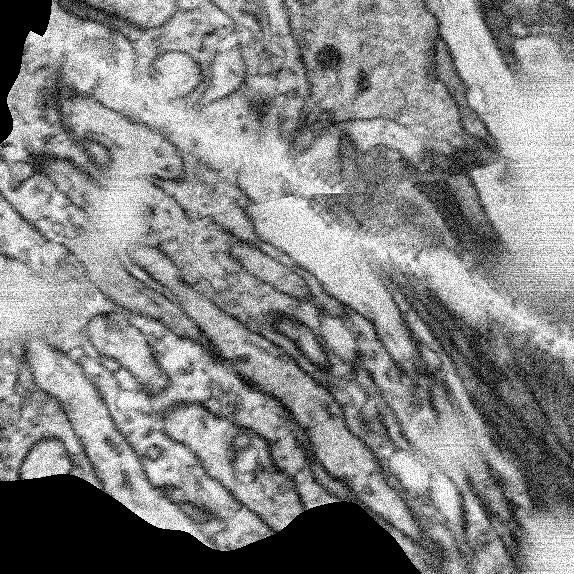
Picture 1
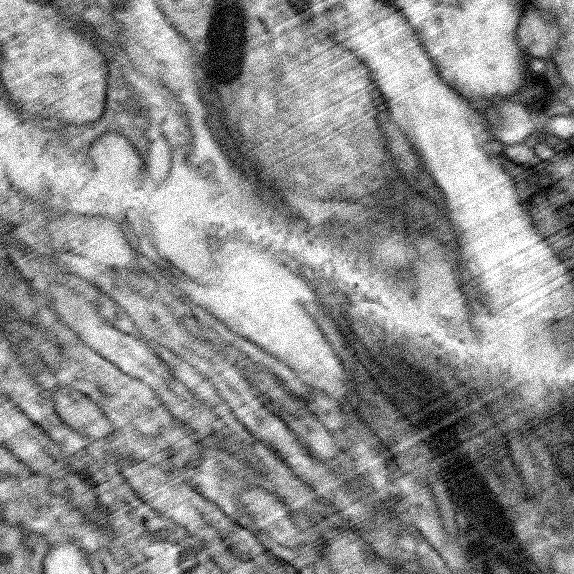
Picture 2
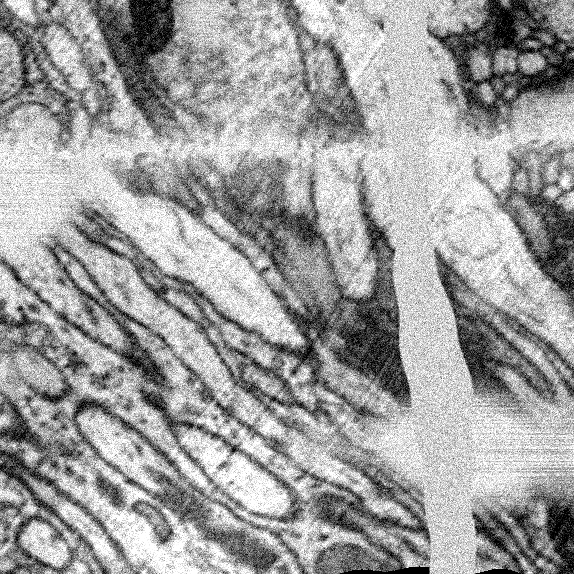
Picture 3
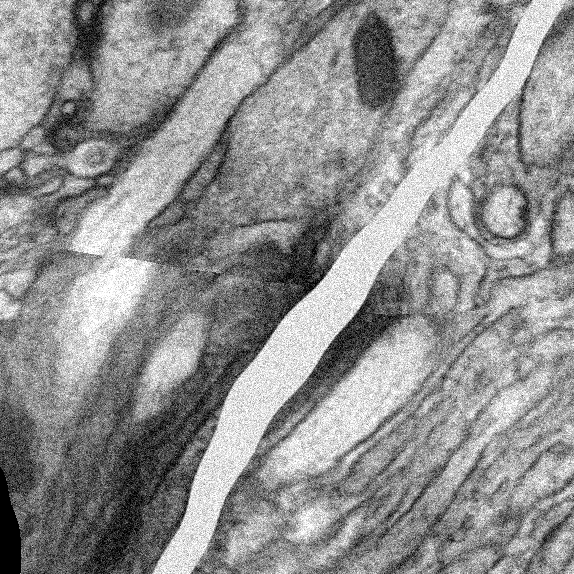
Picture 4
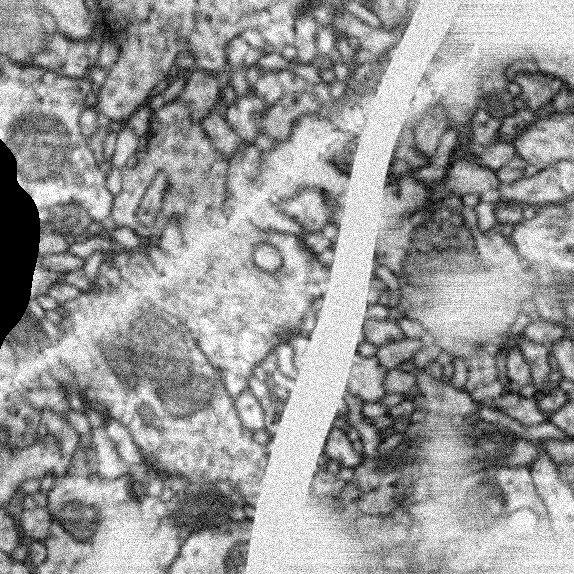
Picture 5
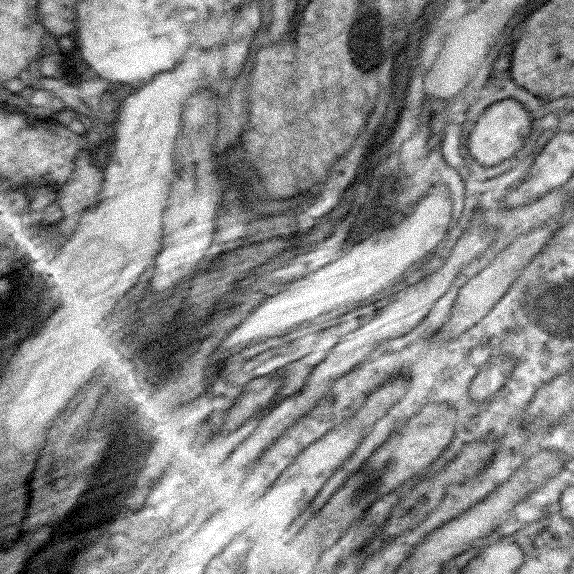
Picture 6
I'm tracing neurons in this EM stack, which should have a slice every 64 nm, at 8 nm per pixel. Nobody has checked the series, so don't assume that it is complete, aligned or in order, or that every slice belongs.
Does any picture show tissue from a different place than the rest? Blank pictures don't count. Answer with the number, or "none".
5

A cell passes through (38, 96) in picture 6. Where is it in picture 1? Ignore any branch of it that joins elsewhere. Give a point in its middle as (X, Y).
(540, 57)

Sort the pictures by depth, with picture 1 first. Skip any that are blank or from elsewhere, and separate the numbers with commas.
1, 4, 2, 3, 6

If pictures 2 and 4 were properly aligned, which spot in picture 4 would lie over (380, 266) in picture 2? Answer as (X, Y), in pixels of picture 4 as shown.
(254, 287)

